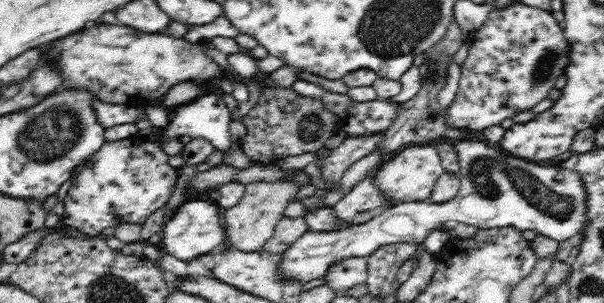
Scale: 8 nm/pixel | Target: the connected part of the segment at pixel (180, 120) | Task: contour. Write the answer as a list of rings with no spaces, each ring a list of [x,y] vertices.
[[[215,94],[203,95],[197,97],[185,105],[178,105],[174,108],[174,117],[169,124],[162,128],[171,138],[177,139],[178,136],[189,134],[192,138],[203,138],[208,140],[215,149],[223,151],[223,154],[229,149],[233,140],[230,135],[230,124],[233,118],[233,112],[223,103],[221,97]]]

